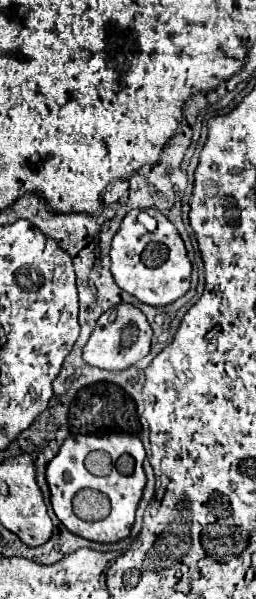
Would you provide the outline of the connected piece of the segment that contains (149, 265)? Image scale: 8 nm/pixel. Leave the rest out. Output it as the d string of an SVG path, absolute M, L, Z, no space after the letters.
M131 210L123 218L117 234L113 236L109 256L111 256L111 274L115 278L115 284L127 294L135 296L139 302L161 308L173 304L189 290L191 262L187 258L187 250L183 246L177 228L165 218L165 214L151 210L151 216L157 220L157 228L151 234L141 236L141 228L135 224L137 214L135 210Z

